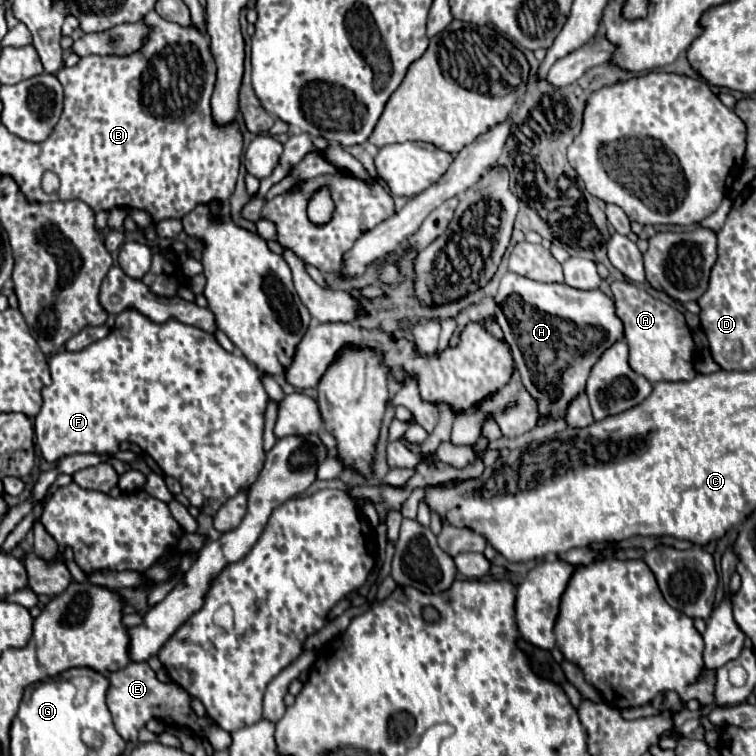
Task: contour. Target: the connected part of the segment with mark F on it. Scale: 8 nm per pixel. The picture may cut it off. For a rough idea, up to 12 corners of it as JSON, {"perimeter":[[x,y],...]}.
{"perimeter":[[137,311],[49,357],[47,461],[137,443],[207,515],[265,465],[259,369]]}

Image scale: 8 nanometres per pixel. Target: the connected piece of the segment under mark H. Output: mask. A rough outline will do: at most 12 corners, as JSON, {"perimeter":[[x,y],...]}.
{"perimeter":[[501,279],[495,319],[541,415],[623,337],[599,289]]}

